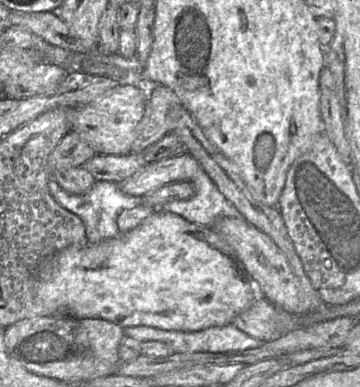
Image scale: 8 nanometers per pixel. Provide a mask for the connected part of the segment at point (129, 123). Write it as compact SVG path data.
M119 84L89 104L75 108L70 130L76 131L97 154L129 154L145 107L146 95L142 89L129 84Z

